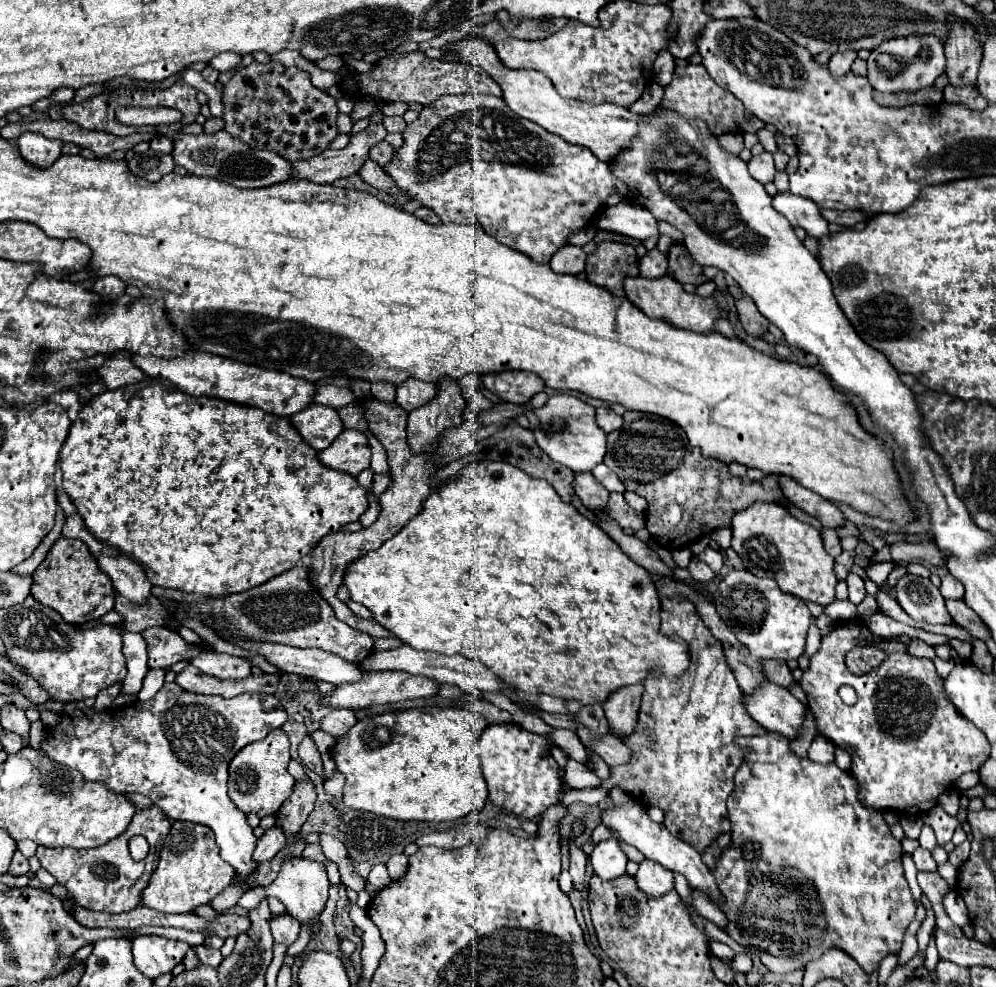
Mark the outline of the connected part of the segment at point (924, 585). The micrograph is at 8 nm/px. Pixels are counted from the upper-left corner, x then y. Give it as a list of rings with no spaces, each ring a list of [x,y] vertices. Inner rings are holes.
[[[904,574],[896,584],[898,604],[920,624],[954,624],[940,590],[928,580]]]

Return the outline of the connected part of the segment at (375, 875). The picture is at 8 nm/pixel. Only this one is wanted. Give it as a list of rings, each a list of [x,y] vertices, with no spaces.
[[[376,864],[376,866],[372,868],[368,880],[370,880],[370,884],[374,884],[376,888],[386,888],[386,886],[392,882],[384,864]]]

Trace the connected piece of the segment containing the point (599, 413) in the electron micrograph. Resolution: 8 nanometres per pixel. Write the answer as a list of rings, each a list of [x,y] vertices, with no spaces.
[[[596,408],[596,424],[606,432],[614,432],[622,426],[622,416],[614,414],[610,408]]]

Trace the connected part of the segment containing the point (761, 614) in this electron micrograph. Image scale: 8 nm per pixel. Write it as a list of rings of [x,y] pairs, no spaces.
[[[732,570],[712,594],[722,622],[750,648],[754,656],[774,660],[796,660],[806,646],[812,614],[804,600],[784,594],[774,580],[756,578],[748,570]]]

